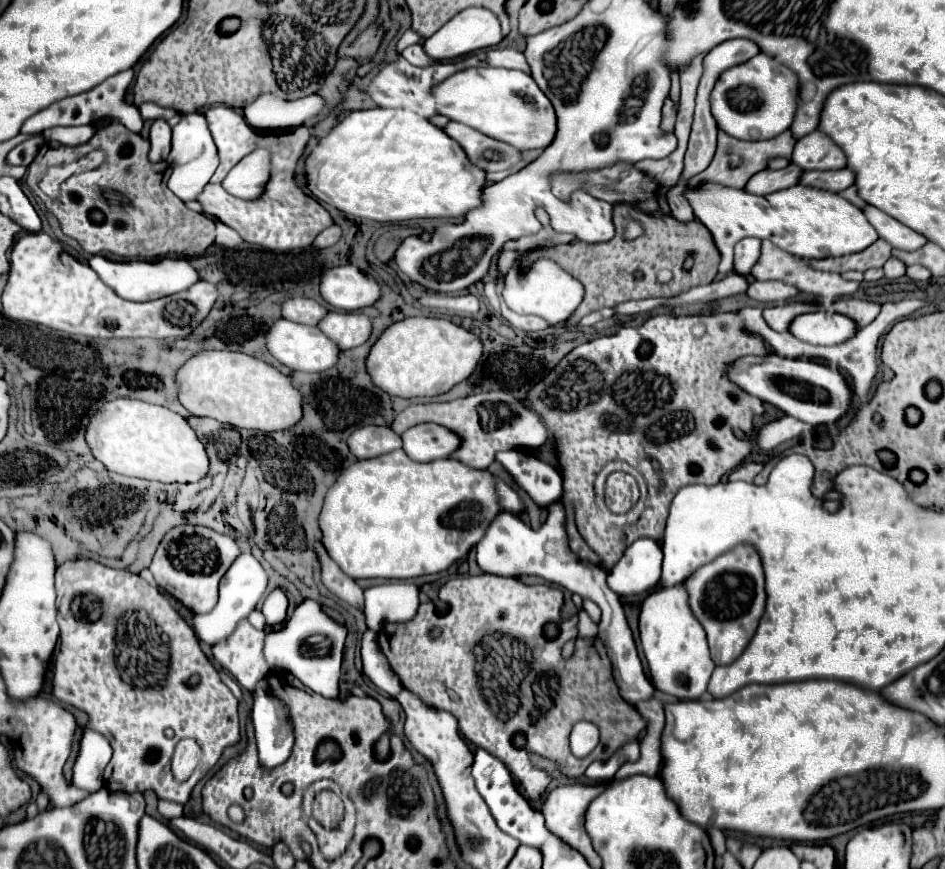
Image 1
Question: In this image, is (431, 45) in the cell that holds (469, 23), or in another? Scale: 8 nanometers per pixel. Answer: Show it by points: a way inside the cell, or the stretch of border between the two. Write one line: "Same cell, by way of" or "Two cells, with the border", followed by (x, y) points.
Same cell, by way of (450, 35)

